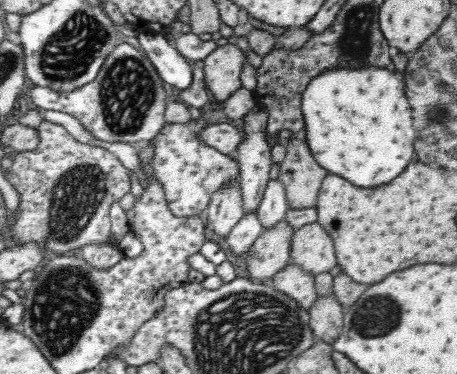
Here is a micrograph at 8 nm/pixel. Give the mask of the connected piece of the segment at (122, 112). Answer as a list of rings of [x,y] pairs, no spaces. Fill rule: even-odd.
[[[127,43],[118,44],[107,56],[99,74],[89,84],[68,93],[57,93],[49,88],[34,86],[31,98],[39,109],[65,112],[79,120],[79,123],[91,133],[93,139],[101,142],[144,143],[153,140],[167,123],[165,111],[170,98],[163,88],[163,80],[141,49],[135,49]]]

